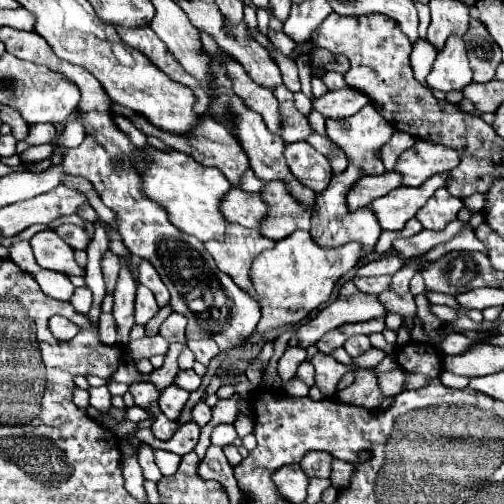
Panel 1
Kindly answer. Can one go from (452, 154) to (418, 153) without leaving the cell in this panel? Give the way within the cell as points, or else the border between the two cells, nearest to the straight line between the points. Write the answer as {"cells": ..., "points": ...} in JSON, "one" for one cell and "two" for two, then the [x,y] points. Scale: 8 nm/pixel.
{"cells":"one","points":[[435,155]]}

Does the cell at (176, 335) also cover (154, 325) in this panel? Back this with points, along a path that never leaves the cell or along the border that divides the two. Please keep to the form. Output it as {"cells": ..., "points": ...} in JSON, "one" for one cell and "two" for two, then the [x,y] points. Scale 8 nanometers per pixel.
{"cells":"two","points":[[159,334],[160,325],[162,325],[162,323],[173,312]]}

